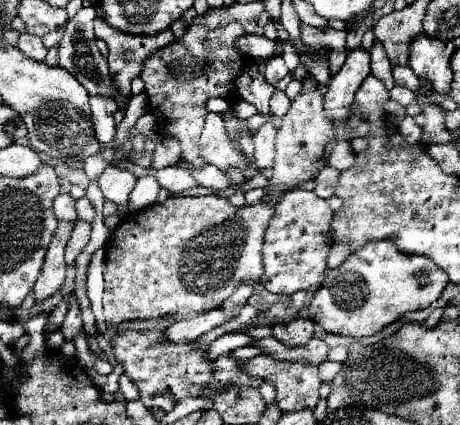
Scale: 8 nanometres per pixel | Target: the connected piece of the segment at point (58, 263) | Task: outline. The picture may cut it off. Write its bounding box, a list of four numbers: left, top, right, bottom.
[34,222,74,302]

